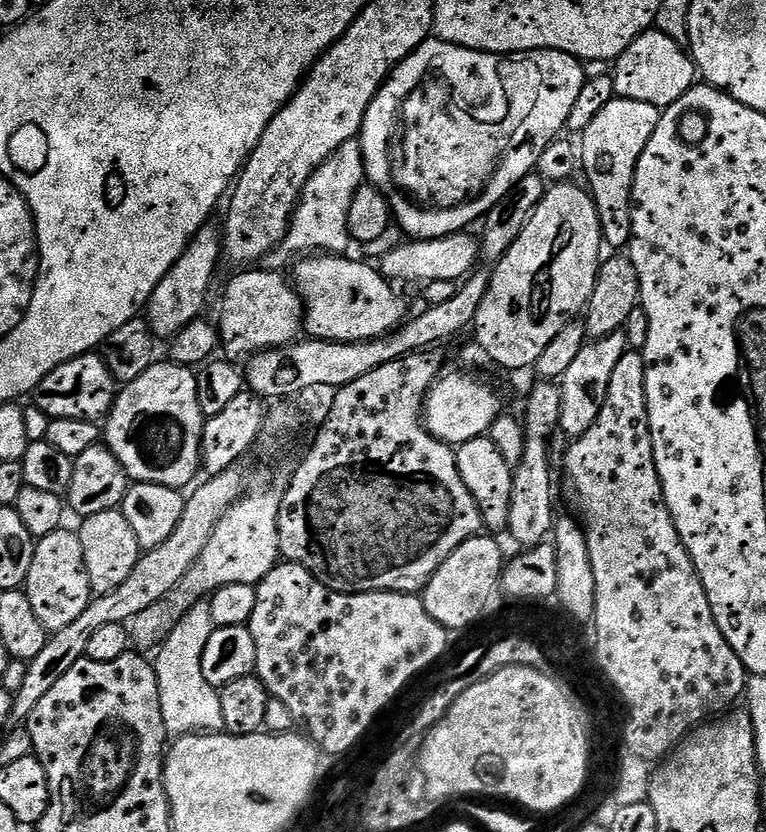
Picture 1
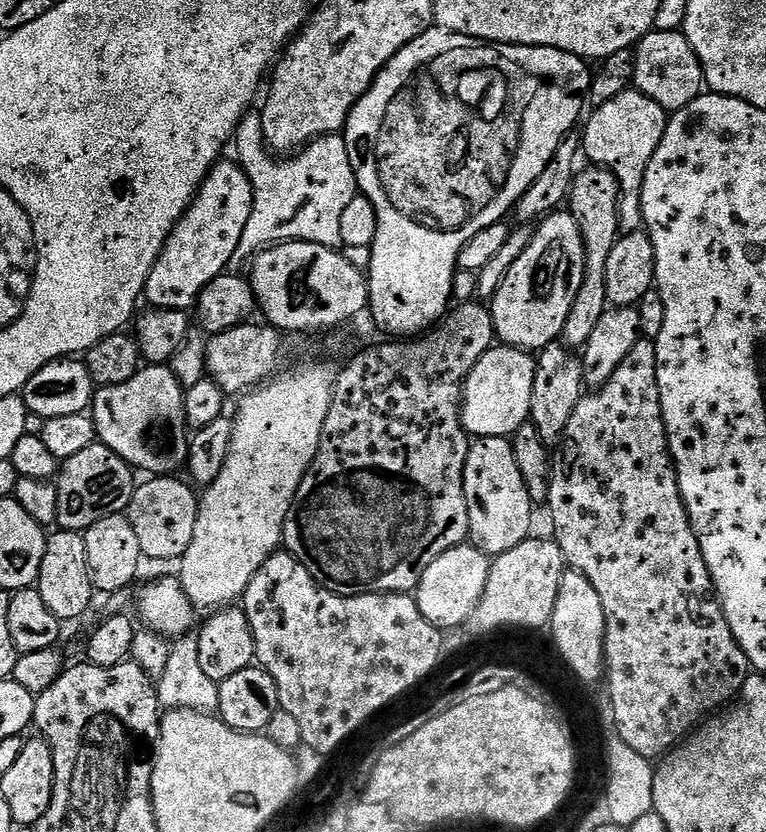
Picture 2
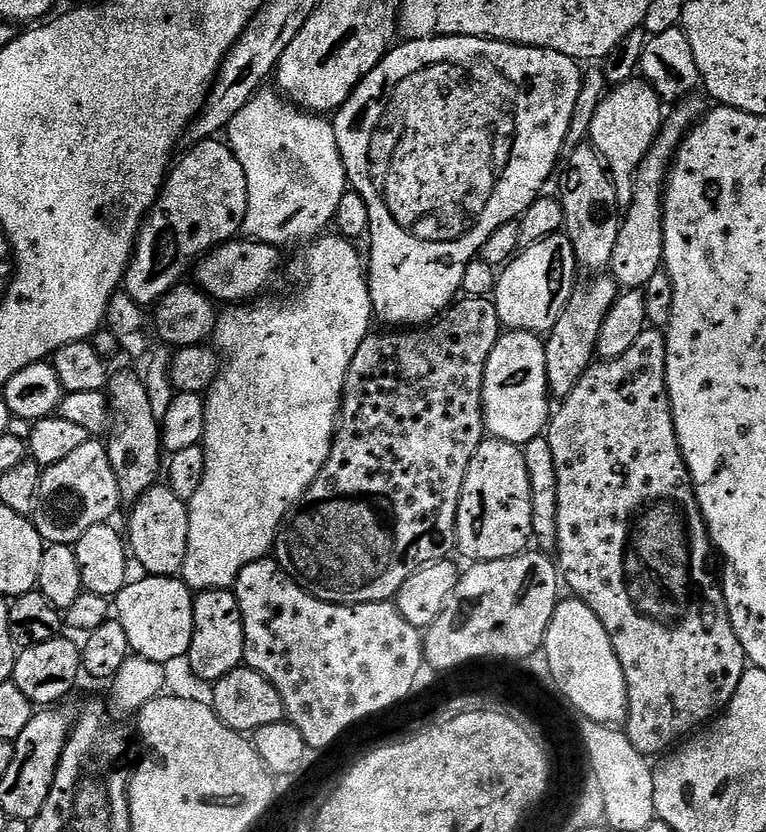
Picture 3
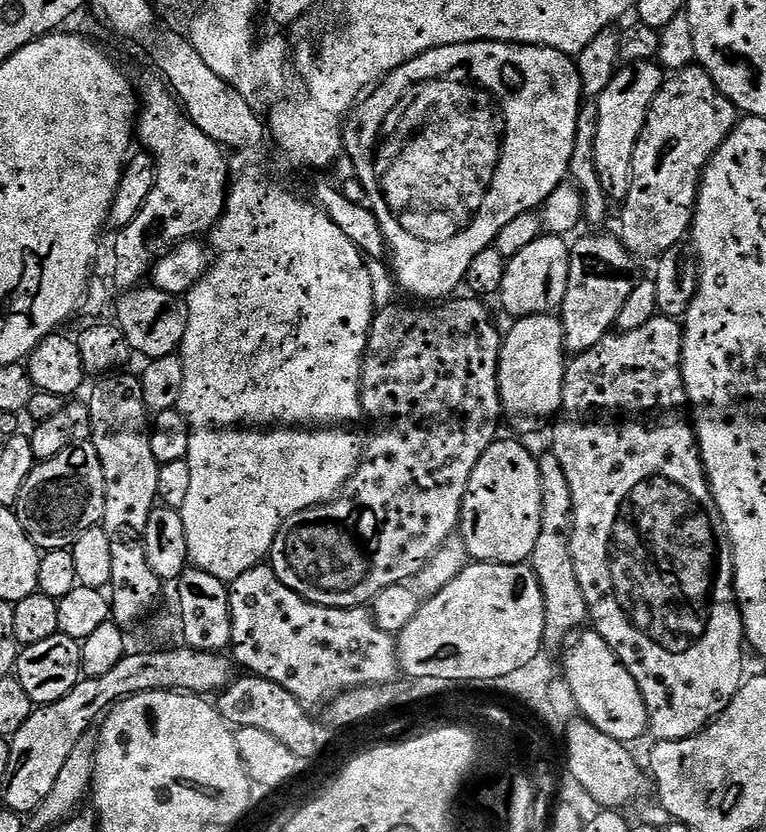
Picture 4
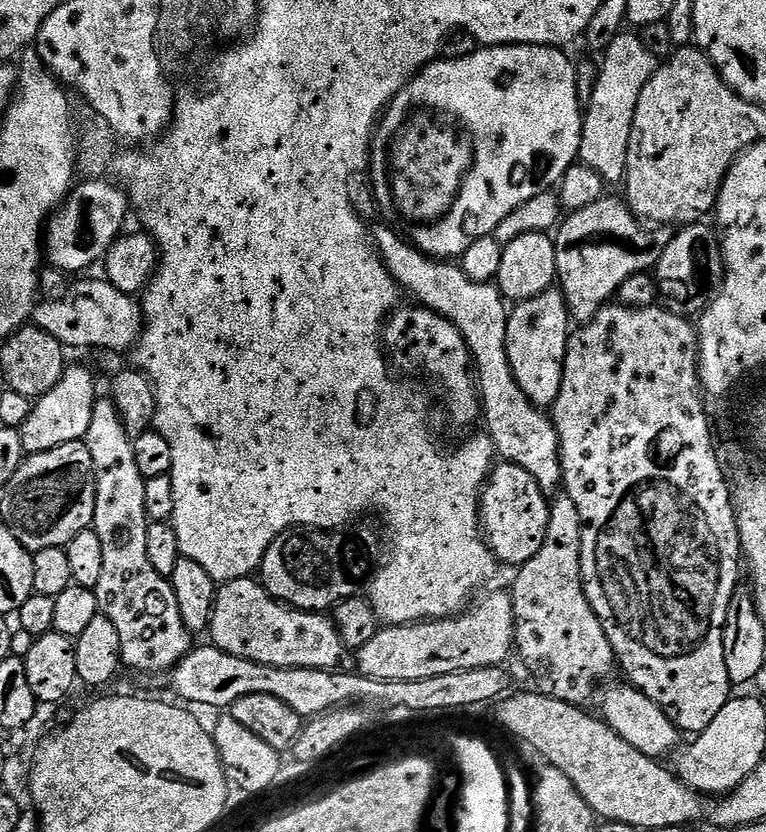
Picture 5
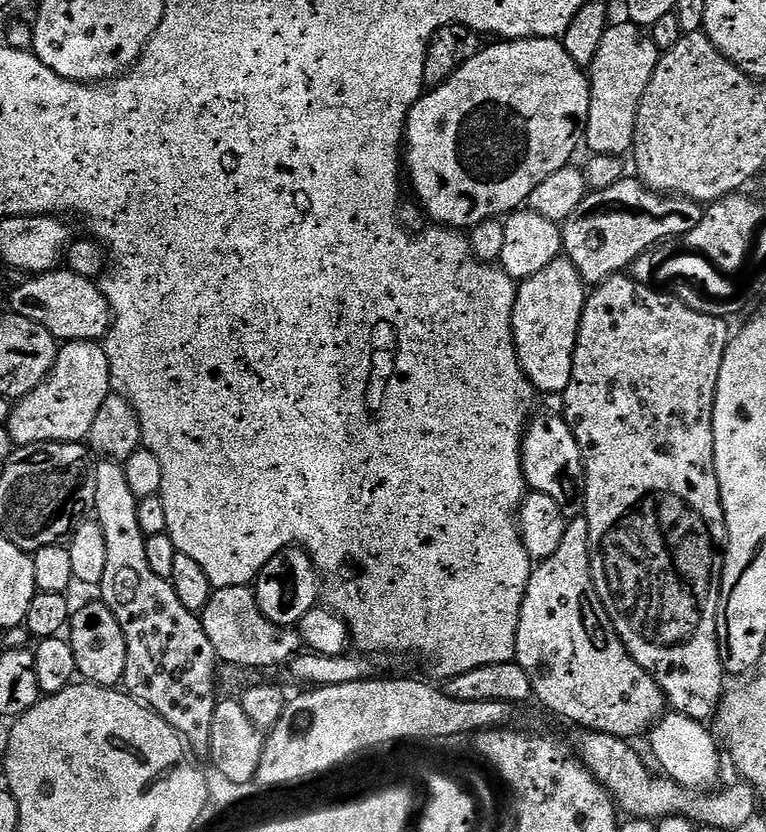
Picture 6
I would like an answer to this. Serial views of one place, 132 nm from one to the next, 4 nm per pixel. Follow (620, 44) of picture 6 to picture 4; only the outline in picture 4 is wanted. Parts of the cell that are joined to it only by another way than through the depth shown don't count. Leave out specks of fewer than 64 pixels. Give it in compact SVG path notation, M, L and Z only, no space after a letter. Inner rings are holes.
M647 60L624 64L617 68L613 80L595 101L598 110L598 130L594 139L594 164L598 179L609 201L623 202L628 197L632 177L634 146L646 126L646 118L658 90L664 84L666 73L659 63Z

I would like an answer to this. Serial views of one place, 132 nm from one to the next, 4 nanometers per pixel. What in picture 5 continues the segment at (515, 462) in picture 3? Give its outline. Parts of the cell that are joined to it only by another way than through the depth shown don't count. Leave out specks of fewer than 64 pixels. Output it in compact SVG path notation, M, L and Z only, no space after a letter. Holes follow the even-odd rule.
M500 462L493 467L482 493L480 519L484 539L501 565L525 564L542 550L542 542L546 542L549 507L549 497L522 466Z

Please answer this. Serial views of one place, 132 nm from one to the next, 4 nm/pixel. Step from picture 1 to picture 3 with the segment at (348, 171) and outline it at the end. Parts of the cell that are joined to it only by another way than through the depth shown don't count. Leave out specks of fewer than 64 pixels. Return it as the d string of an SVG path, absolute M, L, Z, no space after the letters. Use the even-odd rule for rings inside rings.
M265 86L234 114L226 129L226 143L238 162L242 162L246 174L246 218L242 232L247 239L285 246L300 244L303 240L311 242L329 231L338 204L350 188L350 177L344 169L331 119L305 112L287 103L275 87Z

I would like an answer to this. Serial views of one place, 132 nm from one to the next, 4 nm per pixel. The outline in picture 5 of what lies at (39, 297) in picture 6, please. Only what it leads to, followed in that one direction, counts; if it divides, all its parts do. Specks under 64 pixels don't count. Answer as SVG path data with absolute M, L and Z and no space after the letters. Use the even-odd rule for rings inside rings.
M80 278L73 288L68 288L64 293L61 294L57 300L48 300L45 302L37 303L36 311L34 313L34 324L35 327L46 330L46 334L50 334L54 338L58 338L58 342L63 344L65 349L72 350L72 348L105 348L108 352L124 352L127 350L135 349L136 345L140 343L140 338L144 334L144 329L146 327L146 321L144 318L144 309L142 307L141 301L137 299L136 296L128 296L122 290L118 290L114 285L108 283L107 279L99 278L100 280L82 280L86 278Z

